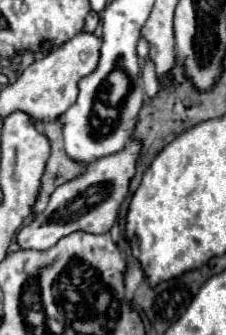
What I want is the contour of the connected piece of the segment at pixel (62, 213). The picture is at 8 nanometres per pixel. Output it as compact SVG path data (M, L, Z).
M131 141L123 151L93 161L81 177L57 187L51 195L47 209L29 225L21 227L17 237L21 249L49 249L59 239L75 231L87 231L95 235L107 233L117 219L123 199L127 197L129 181L135 175L135 159L139 155L139 149L139 143Z

